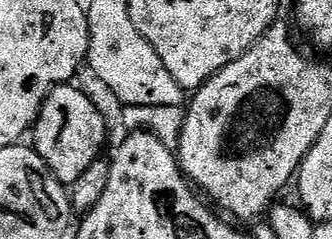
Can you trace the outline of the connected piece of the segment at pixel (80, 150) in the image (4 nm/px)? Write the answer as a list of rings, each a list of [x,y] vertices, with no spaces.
[[[75,84],[56,86],[43,101],[39,119],[33,127],[33,149],[45,160],[55,179],[72,184],[94,161],[101,158],[108,145],[105,120],[89,98]]]

